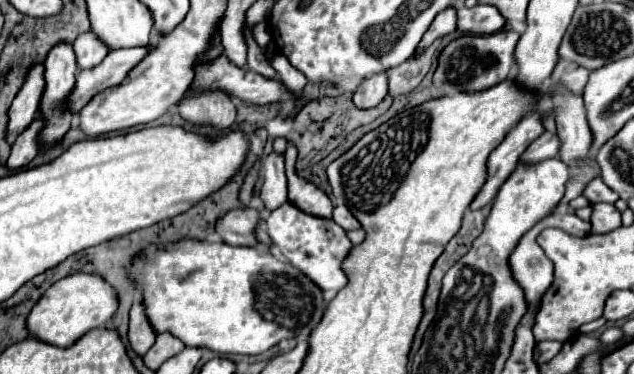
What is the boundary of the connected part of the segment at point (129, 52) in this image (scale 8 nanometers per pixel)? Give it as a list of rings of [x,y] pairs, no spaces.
[[[151,44],[141,48],[121,48],[113,50],[105,56],[105,60],[91,70],[83,70],[77,74],[75,90],[69,98],[69,108],[73,112],[79,112],[95,94],[103,92],[105,88],[117,86],[123,82],[123,78],[133,70],[149,52]]]

